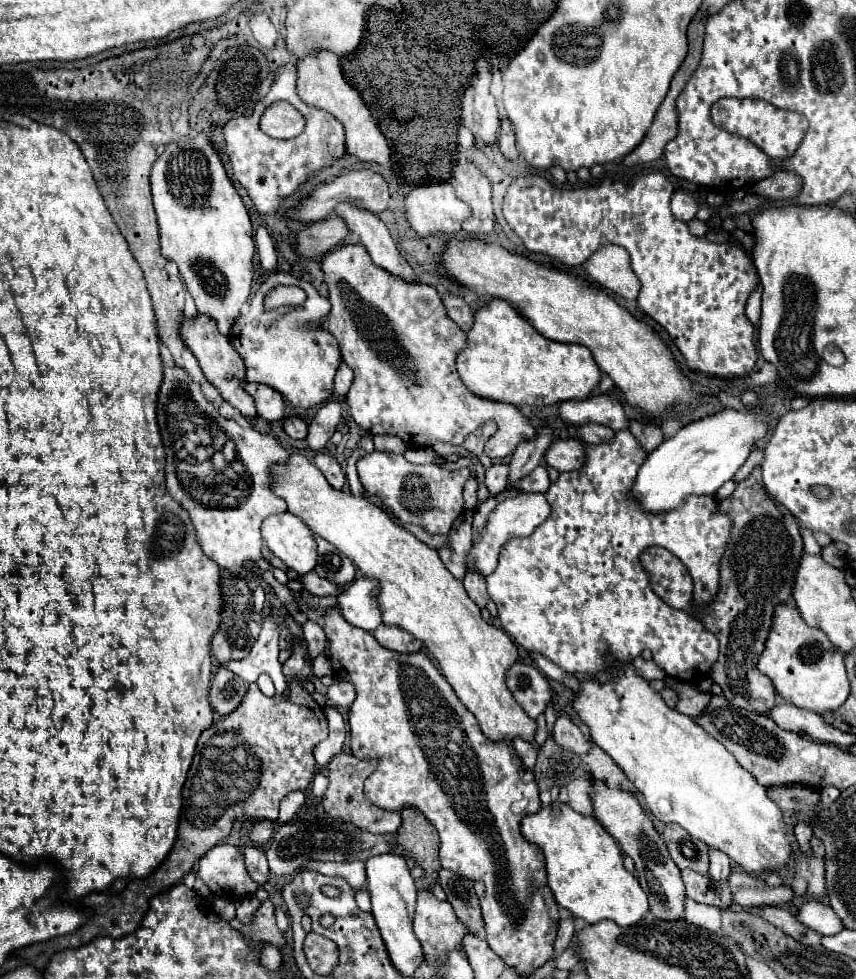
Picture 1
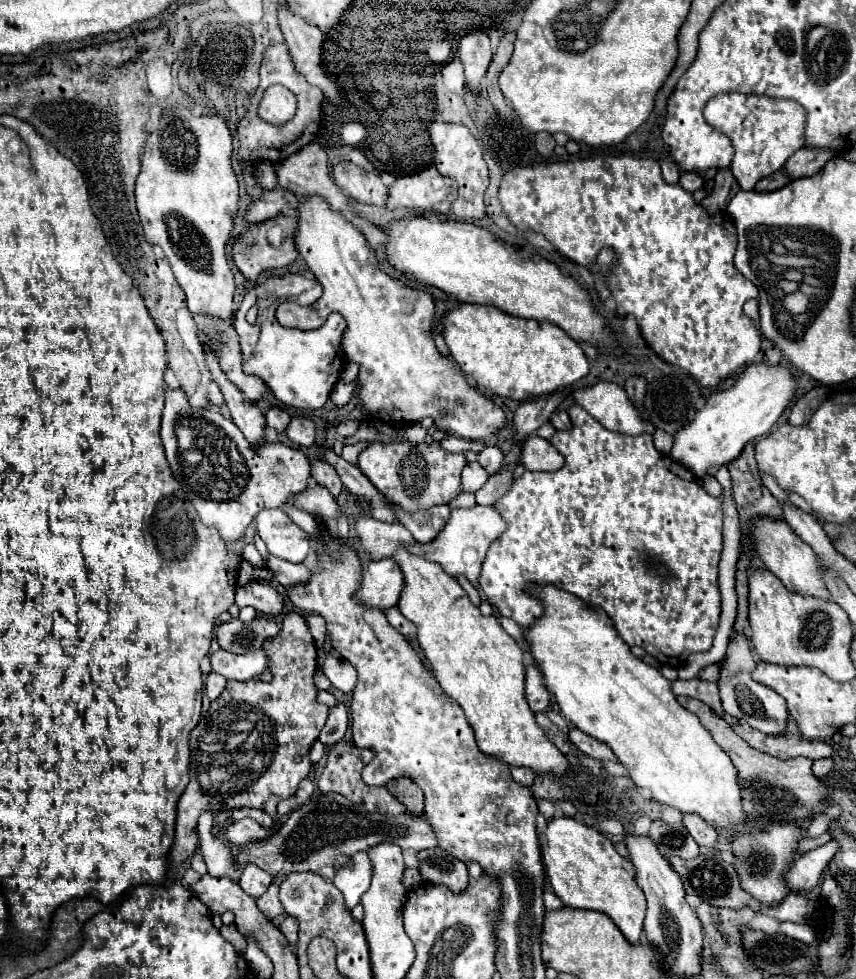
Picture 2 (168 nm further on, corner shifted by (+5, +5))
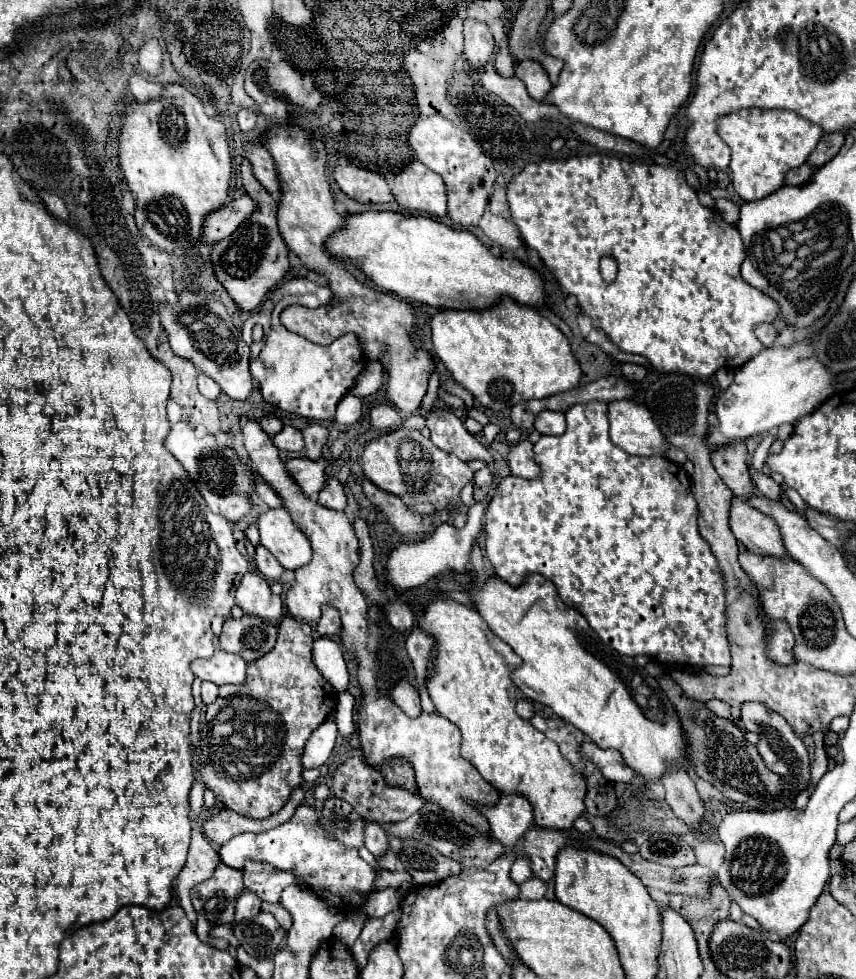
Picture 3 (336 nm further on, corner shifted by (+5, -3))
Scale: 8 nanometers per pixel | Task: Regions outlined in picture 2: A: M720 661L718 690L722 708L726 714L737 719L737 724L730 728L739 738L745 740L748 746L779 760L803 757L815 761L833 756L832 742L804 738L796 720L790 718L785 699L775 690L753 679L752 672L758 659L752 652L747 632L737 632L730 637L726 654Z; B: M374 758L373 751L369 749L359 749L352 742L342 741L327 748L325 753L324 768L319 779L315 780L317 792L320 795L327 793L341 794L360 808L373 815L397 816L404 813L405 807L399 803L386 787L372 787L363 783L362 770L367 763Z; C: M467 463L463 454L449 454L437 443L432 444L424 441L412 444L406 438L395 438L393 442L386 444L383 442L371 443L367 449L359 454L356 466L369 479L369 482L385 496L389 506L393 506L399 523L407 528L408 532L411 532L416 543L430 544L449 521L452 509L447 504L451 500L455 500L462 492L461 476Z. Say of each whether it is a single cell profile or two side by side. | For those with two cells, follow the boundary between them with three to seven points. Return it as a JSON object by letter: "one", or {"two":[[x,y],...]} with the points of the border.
{"A":{"two":[[789,717],[785,729],[778,734],[761,732],[744,719],[737,719]]},"B":"one","C":{"two":[[446,505],[435,505],[414,512],[408,512],[397,505],[393,506]]}}

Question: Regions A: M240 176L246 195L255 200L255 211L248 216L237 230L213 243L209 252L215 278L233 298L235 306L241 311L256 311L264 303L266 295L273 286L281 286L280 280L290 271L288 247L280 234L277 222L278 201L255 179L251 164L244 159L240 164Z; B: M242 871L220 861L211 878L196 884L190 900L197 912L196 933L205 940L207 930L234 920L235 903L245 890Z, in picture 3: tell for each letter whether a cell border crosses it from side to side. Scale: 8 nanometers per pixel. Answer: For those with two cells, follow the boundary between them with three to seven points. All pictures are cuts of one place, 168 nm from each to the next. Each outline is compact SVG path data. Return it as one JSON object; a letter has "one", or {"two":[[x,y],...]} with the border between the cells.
{"A":"one","B":"one"}

